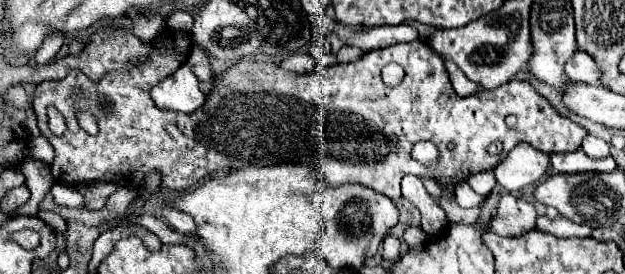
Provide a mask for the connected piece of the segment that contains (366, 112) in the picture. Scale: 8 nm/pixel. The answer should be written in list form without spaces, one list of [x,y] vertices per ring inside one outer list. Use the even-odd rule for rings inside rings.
[[[167,31],[159,43],[151,43],[153,55],[141,67],[109,73],[99,83],[93,83],[79,71],[71,71],[63,81],[43,81],[37,85],[33,111],[41,135],[55,147],[51,173],[57,183],[77,187],[109,181],[139,189],[143,179],[149,177],[149,171],[157,171],[161,175],[161,189],[181,193],[223,169],[301,163],[315,165],[321,179],[331,187],[359,183],[397,203],[405,175],[457,185],[473,173],[495,169],[521,141],[545,153],[569,153],[579,149],[587,135],[585,129],[563,119],[525,81],[509,81],[491,91],[479,89],[475,95],[461,99],[451,87],[441,57],[429,53],[423,41],[375,49],[365,53],[361,61],[337,63],[303,75],[275,63],[259,63],[259,73],[255,71],[255,81],[259,83],[243,77],[249,73],[253,61],[239,61],[235,65],[245,65],[241,75],[235,73],[233,79],[225,81],[221,73],[201,109],[191,115],[161,111],[153,105],[151,87],[185,61],[189,45],[189,35]],[[387,63],[399,63],[405,69],[403,83],[393,89],[381,81],[381,69]],[[75,89],[83,89],[89,97],[91,111],[99,123],[95,137],[77,125],[71,101]],[[95,97],[109,101],[95,101]],[[49,105],[57,107],[65,117],[67,133],[63,137],[55,137],[47,127]],[[507,115],[517,115],[515,129],[505,125]],[[421,139],[433,141],[441,153],[435,169],[421,169],[411,157],[413,145]],[[495,139],[503,141],[503,153],[493,157],[487,153],[487,147]],[[449,141],[457,143],[455,151],[447,149]]]

